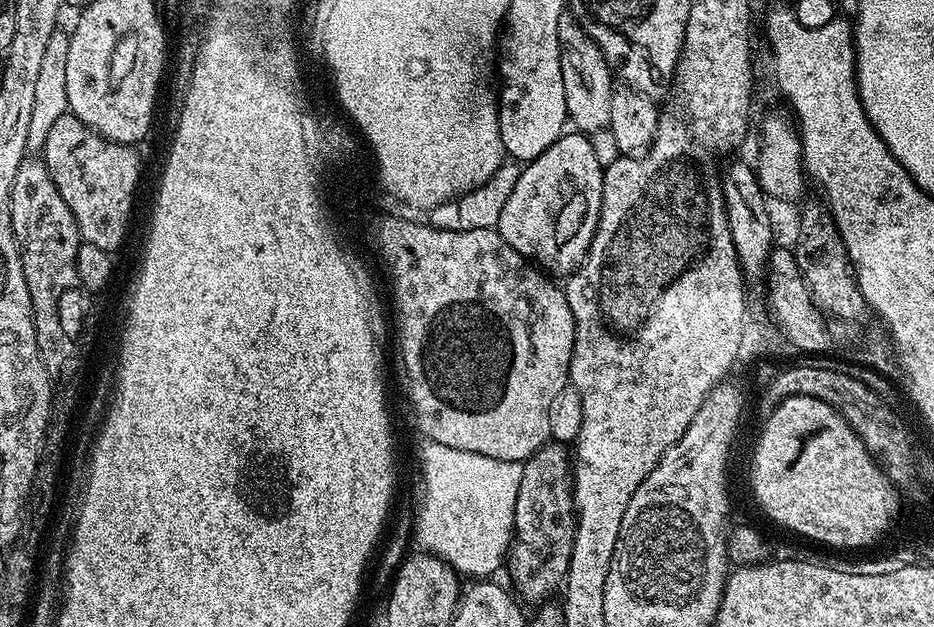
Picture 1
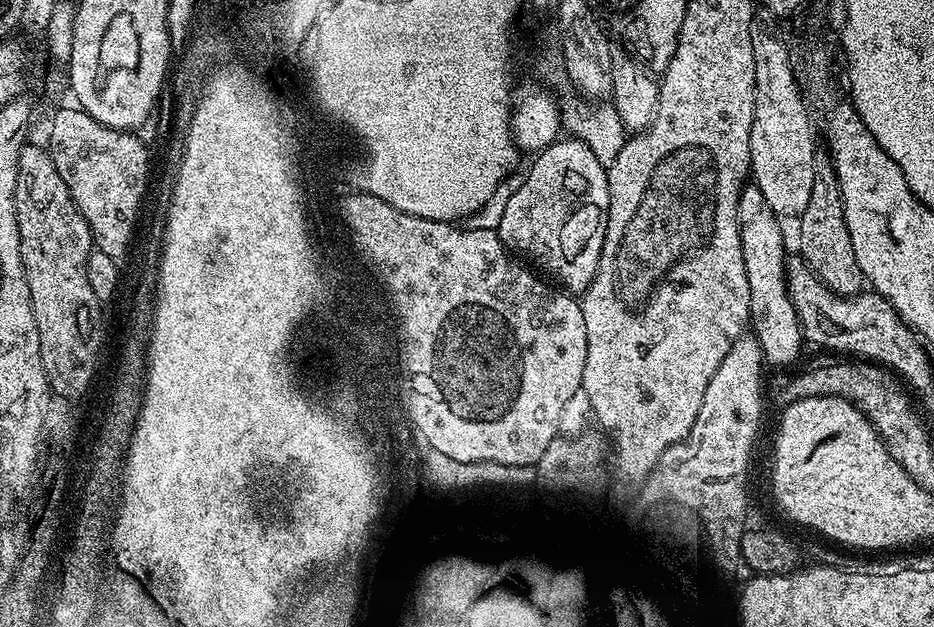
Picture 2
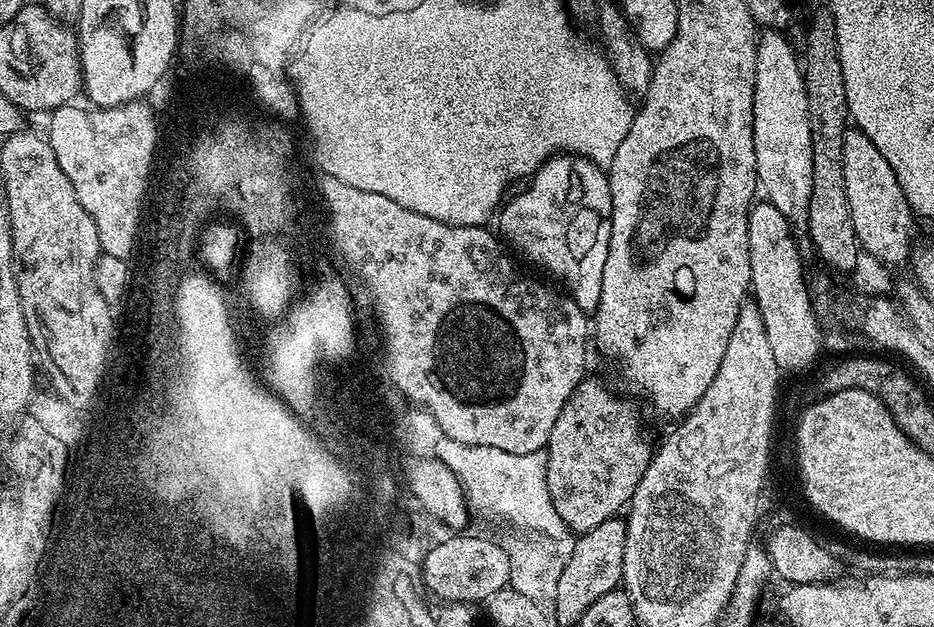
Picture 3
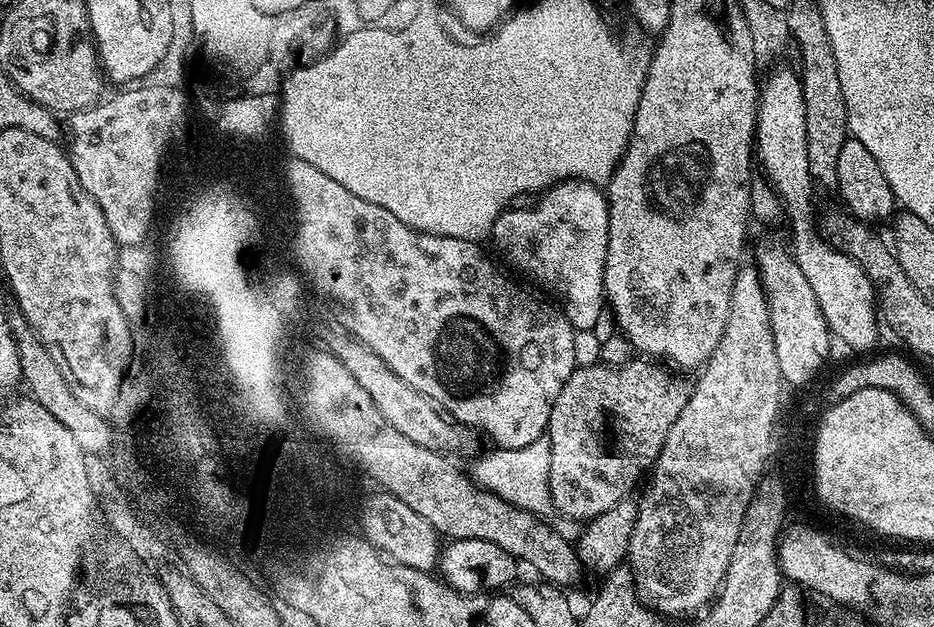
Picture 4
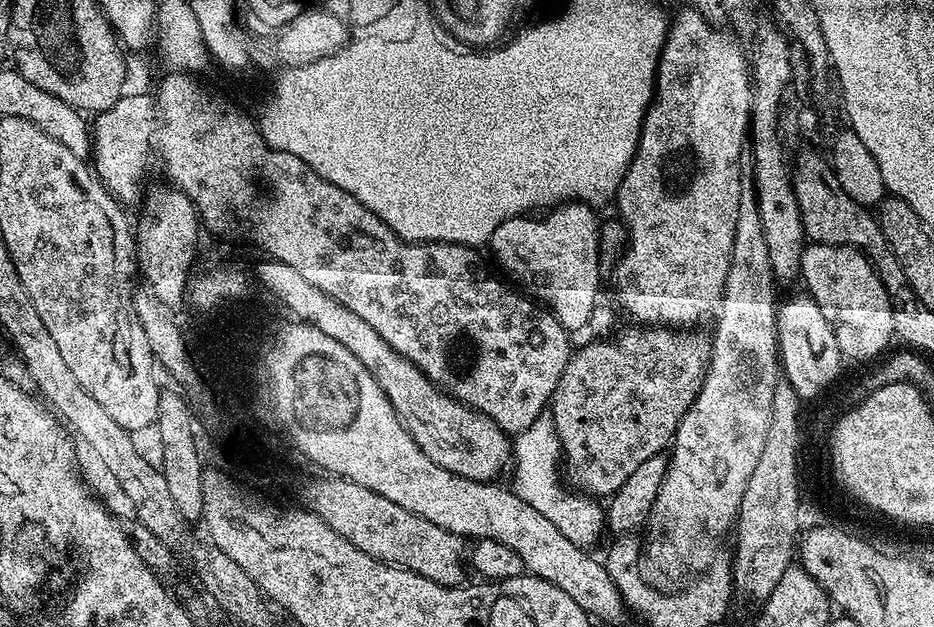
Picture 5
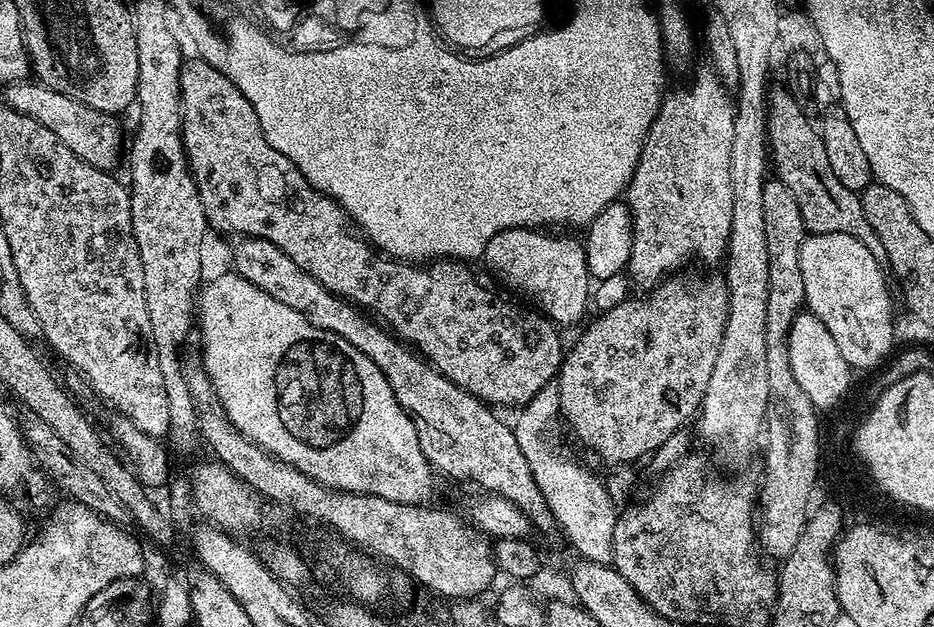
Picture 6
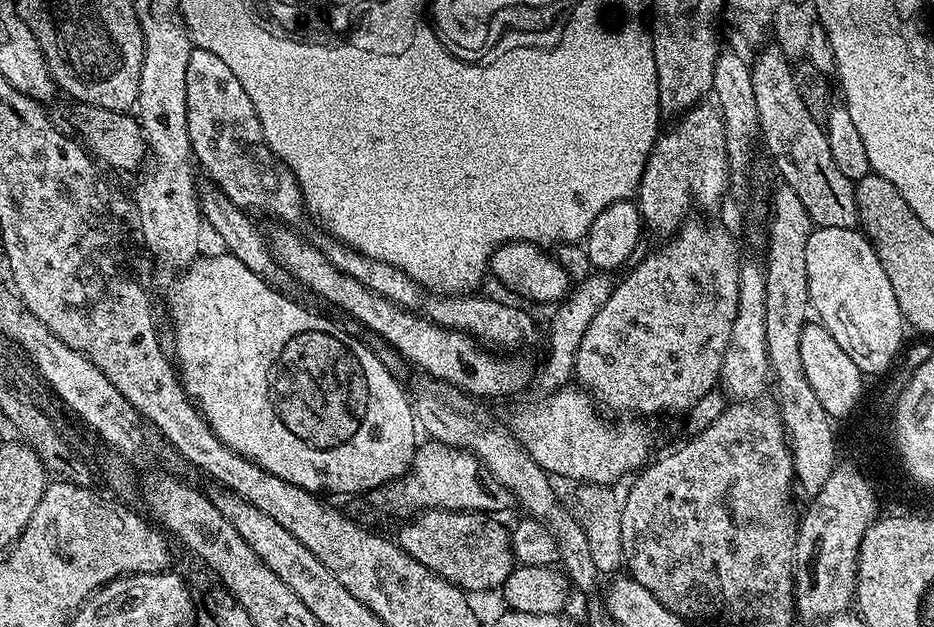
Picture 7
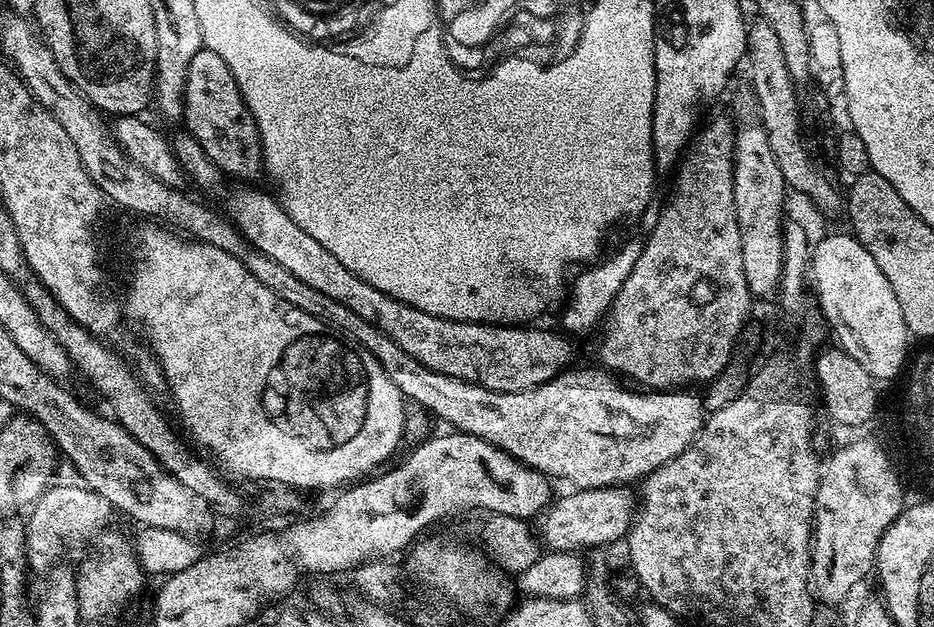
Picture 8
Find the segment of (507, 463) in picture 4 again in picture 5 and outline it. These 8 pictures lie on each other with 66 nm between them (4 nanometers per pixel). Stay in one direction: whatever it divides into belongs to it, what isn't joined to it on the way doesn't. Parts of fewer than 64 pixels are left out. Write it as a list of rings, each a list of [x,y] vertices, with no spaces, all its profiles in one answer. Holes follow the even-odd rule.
[[[545,410],[537,416],[528,429],[517,433],[513,443],[514,478],[512,489],[523,501],[538,510],[540,514],[554,522],[554,526],[564,533],[565,537],[578,545],[579,548],[591,549],[606,528],[606,512],[603,505],[587,494],[581,494],[571,489],[566,490],[562,484],[561,439],[558,438],[557,427],[551,411]]]

